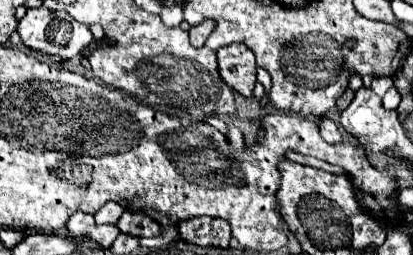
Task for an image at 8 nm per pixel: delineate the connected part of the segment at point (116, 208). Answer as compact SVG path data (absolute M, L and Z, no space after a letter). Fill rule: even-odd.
M113 201L107 202L95 215L98 224L116 224L125 209Z

